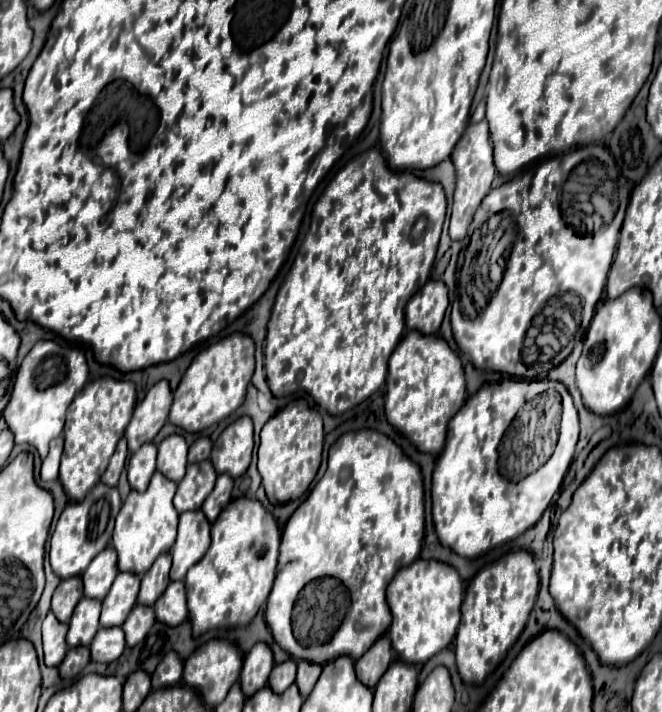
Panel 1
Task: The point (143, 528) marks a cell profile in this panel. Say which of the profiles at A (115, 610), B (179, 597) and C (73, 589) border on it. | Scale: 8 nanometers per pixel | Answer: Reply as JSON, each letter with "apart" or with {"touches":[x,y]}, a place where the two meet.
{"A":{"touches":[130,572]},"B":"apart","C":"apart"}

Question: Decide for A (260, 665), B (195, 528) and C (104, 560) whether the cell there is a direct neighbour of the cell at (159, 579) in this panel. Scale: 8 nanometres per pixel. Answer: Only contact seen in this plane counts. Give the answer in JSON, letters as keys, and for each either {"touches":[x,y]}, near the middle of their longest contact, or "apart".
{"A":"apart","B":{"touches":[170,566]},"C":"apart"}

